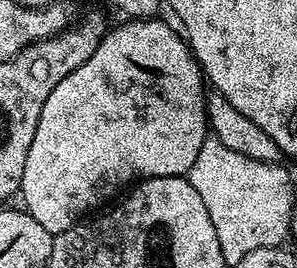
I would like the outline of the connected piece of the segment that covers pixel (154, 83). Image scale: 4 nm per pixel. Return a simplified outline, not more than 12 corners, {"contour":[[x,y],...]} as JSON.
{"contour":[[162,17],[44,101],[24,210],[52,236],[189,176],[207,84]]}

